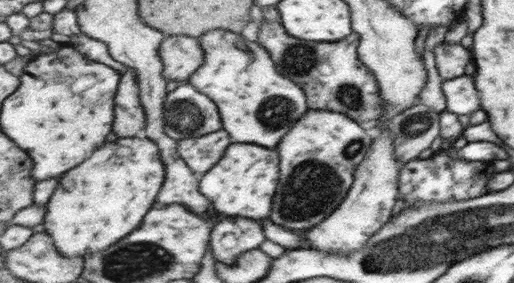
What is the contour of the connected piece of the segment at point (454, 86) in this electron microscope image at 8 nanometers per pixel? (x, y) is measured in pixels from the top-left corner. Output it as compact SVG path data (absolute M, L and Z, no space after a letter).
M462 75L444 81L442 91L446 99L446 108L462 118L469 116L475 109L481 109L481 97L475 87L473 77Z

